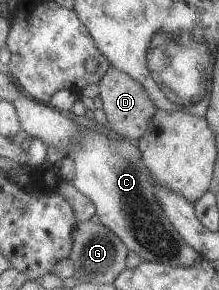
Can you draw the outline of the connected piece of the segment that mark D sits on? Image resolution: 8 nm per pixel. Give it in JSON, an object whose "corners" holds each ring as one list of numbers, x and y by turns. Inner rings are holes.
{"corners":[[113,67,102,77,100,97,103,110,108,118,108,126,114,135,133,141,137,141,144,136,157,108,141,83,126,74,126,71]]}

